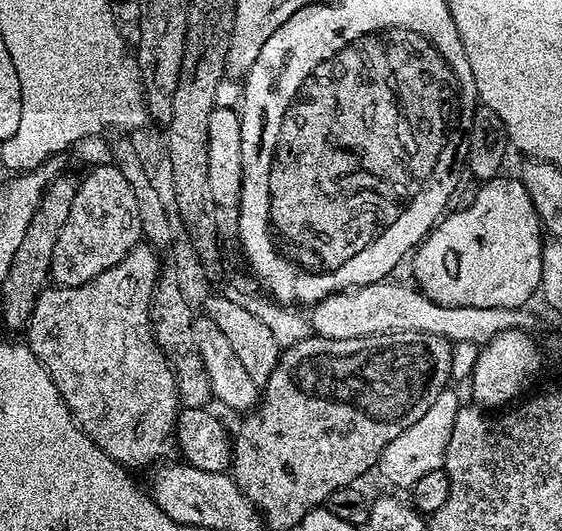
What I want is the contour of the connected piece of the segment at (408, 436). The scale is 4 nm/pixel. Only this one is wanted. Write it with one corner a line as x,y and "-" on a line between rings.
447,387
441,392
439,399
435,399
435,403
431,403
431,407
427,407
427,415
423,415
423,419
411,423
411,427
407,427
407,431
395,435
395,439
391,439
387,443
389,475
385,481
390,486
398,485
405,491
412,490
413,485
419,483
419,479
423,479
423,475
427,475
427,471
435,471
444,466
447,443
451,439
451,431
455,427
455,415
458,408
459,400
457,401
456,395
452,393
452,388

